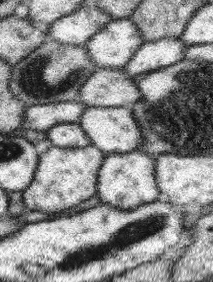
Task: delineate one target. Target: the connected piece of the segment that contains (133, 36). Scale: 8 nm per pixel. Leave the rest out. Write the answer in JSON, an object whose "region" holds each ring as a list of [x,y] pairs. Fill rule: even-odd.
{"region":[[[114,18],[84,46],[98,68],[123,69],[144,42],[140,28],[130,18]]]}

